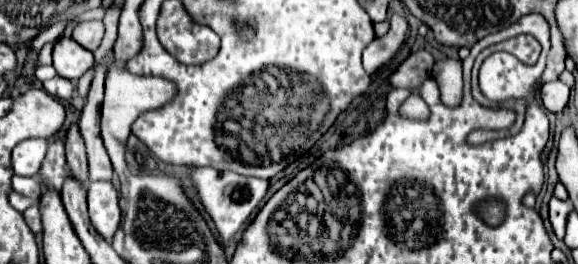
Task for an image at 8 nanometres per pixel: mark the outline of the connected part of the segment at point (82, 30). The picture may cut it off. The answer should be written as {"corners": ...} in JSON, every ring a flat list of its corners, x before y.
{"corners":[[82,21,76,23,72,29,72,39,78,41,88,51,96,51,104,37,104,23,102,21]]}

